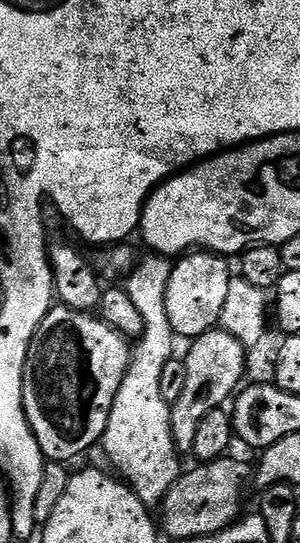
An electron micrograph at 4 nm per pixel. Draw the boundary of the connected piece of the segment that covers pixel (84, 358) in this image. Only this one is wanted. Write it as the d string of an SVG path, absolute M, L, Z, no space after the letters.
M56 303L49 309L46 319L34 331L34 339L28 345L26 355L26 367L24 368L24 410L26 419L38 439L38 447L45 455L45 458L52 463L68 463L71 457L76 457L79 453L84 453L92 444L99 442L106 431L106 423L110 419L110 411L114 407L114 399L118 395L118 387L122 387L122 379L128 370L128 358L130 356L129 342L116 329L110 328L107 323L100 320L99 316L91 312L80 313L77 309L68 309L65 305Z

